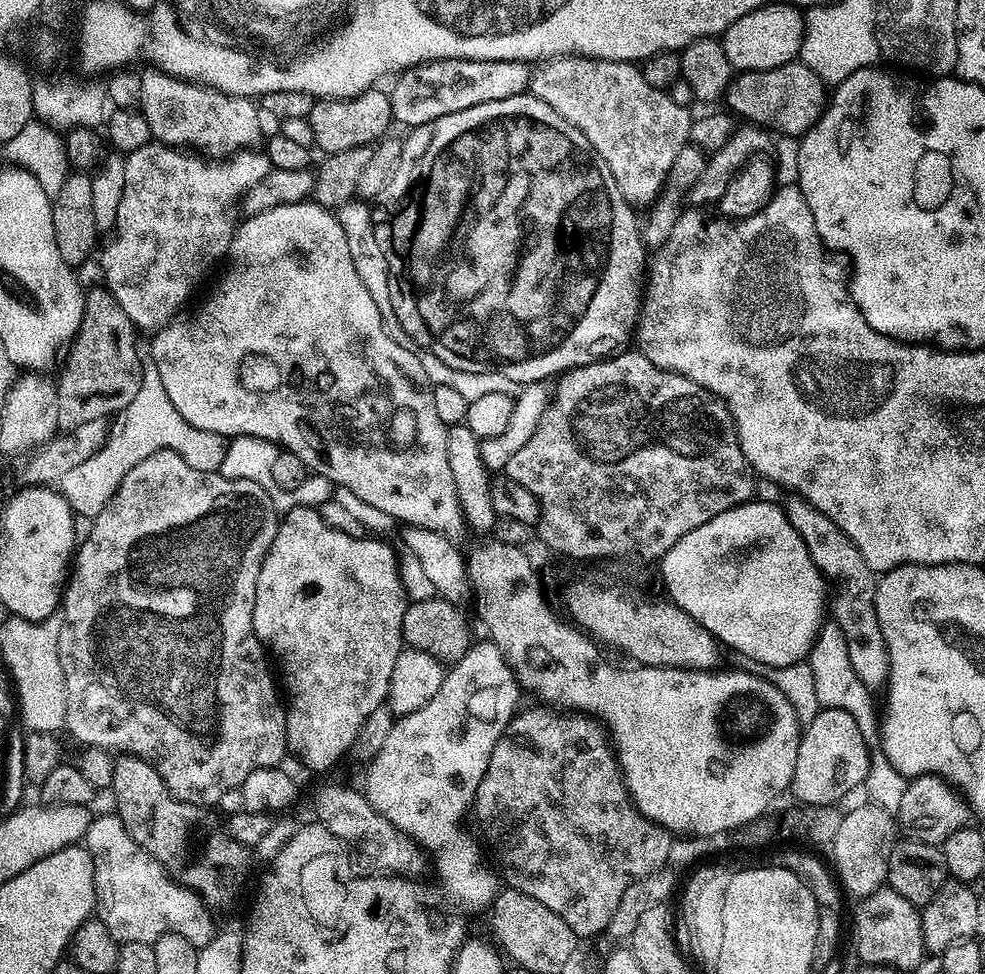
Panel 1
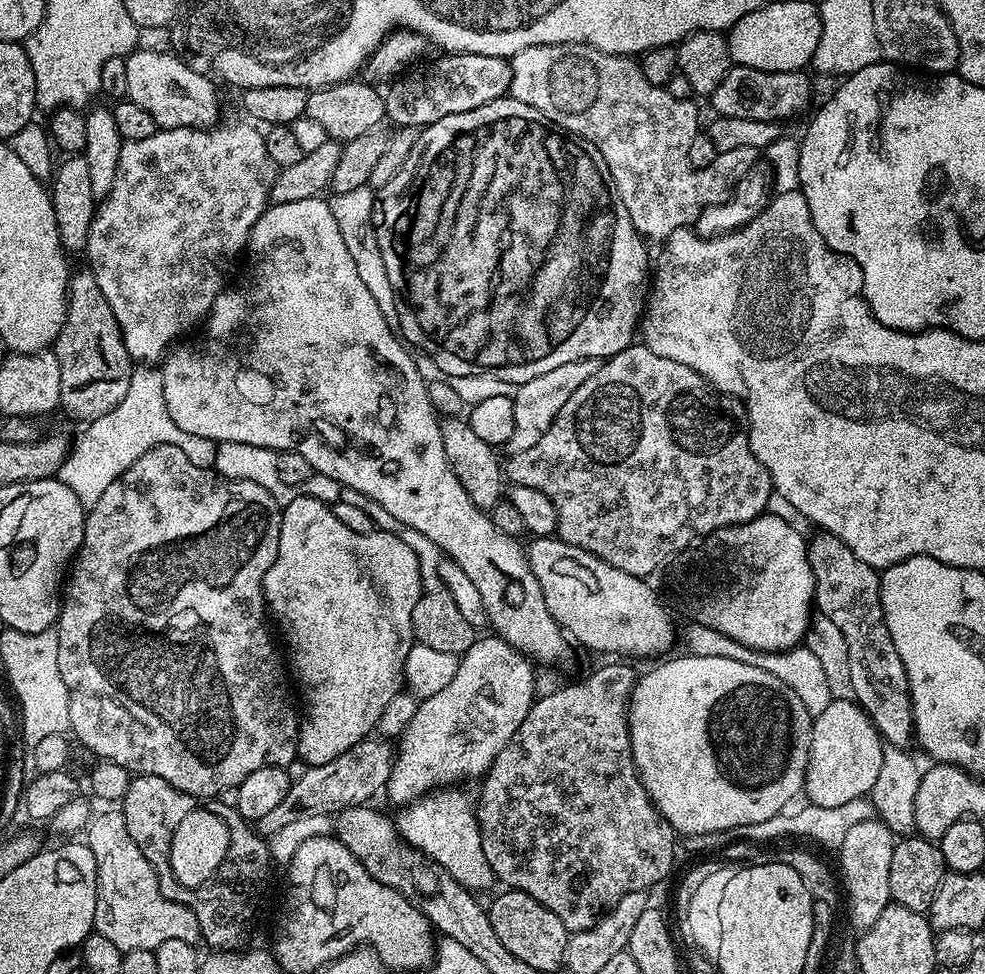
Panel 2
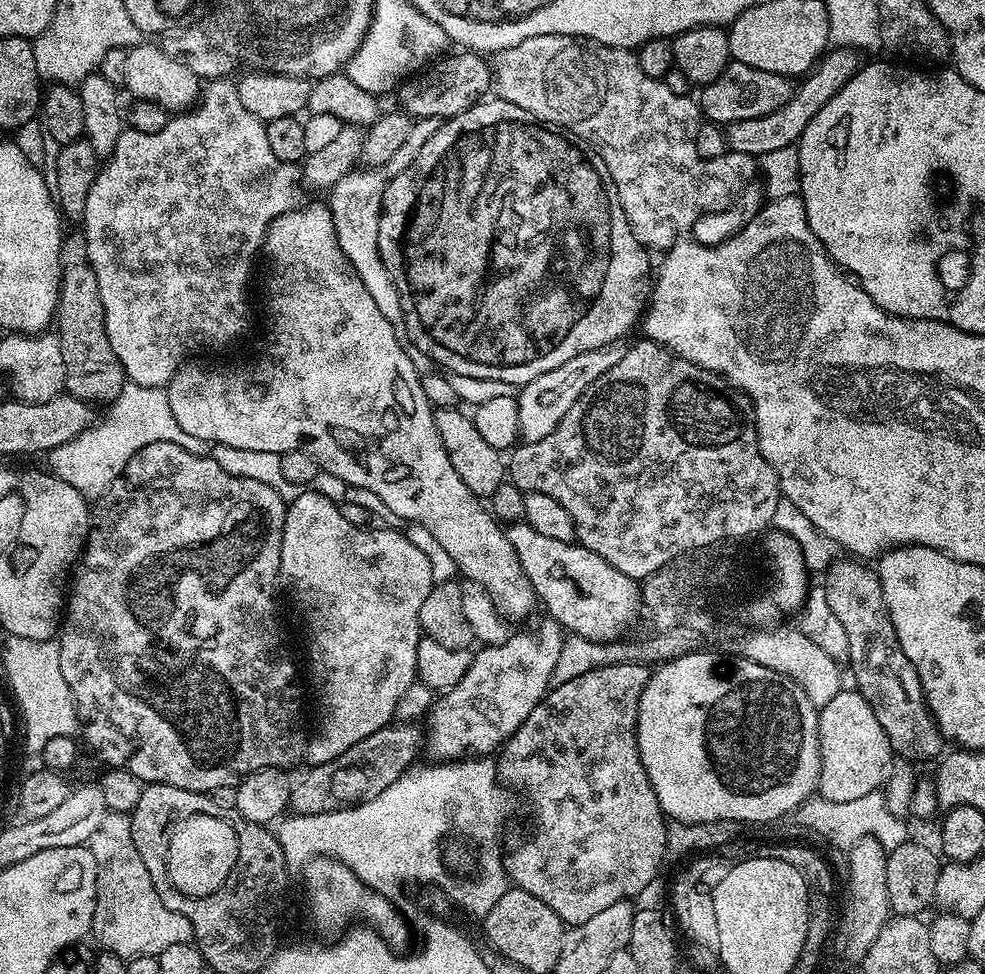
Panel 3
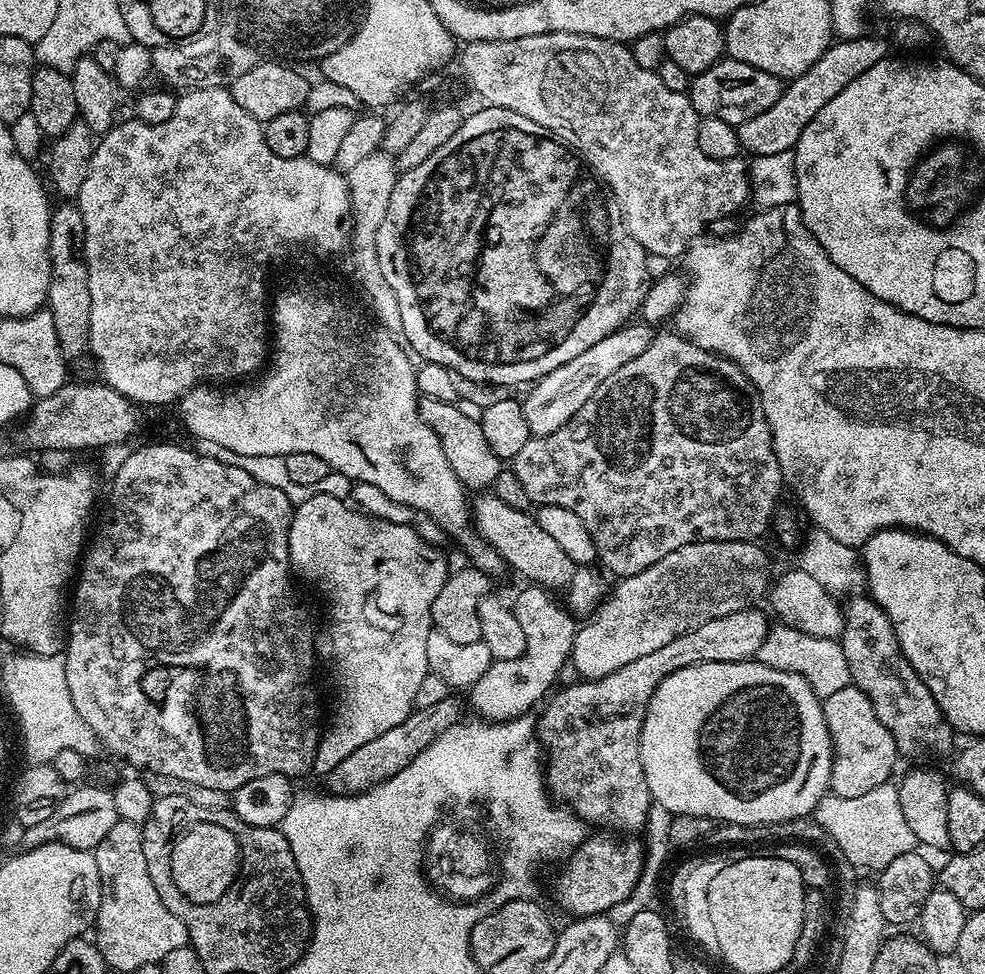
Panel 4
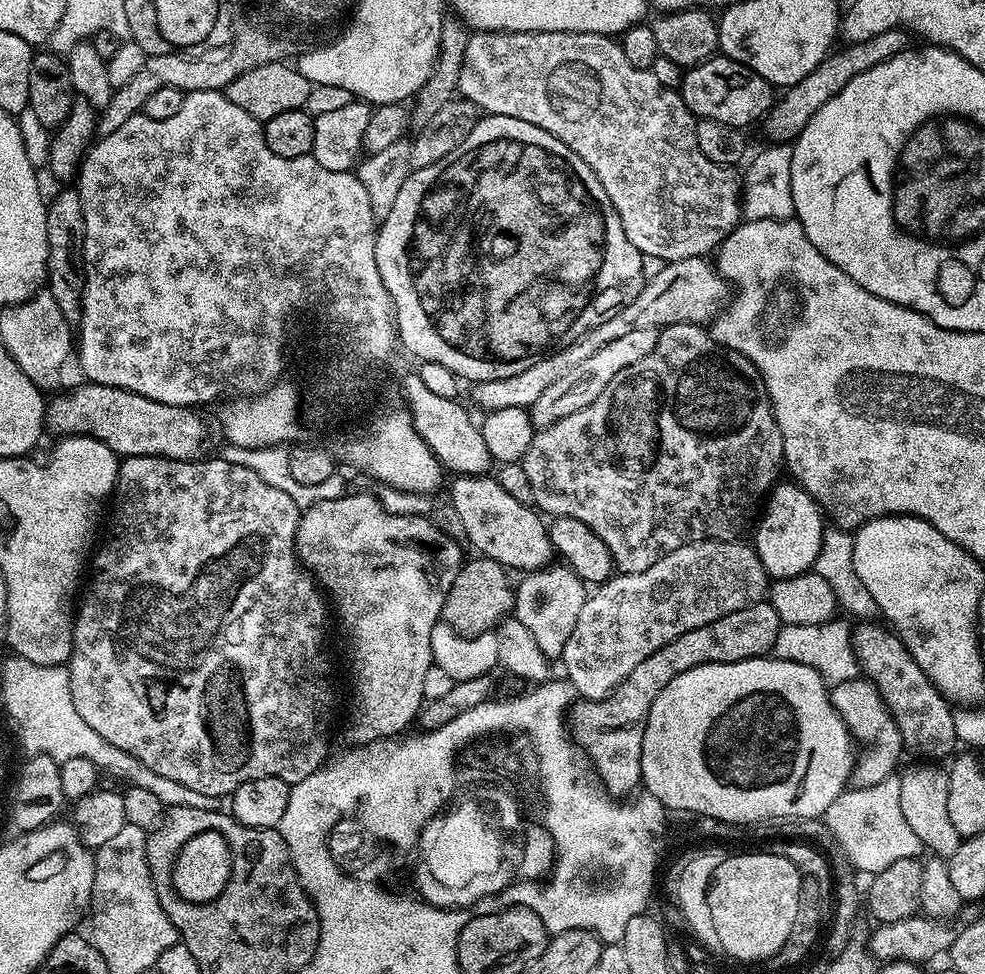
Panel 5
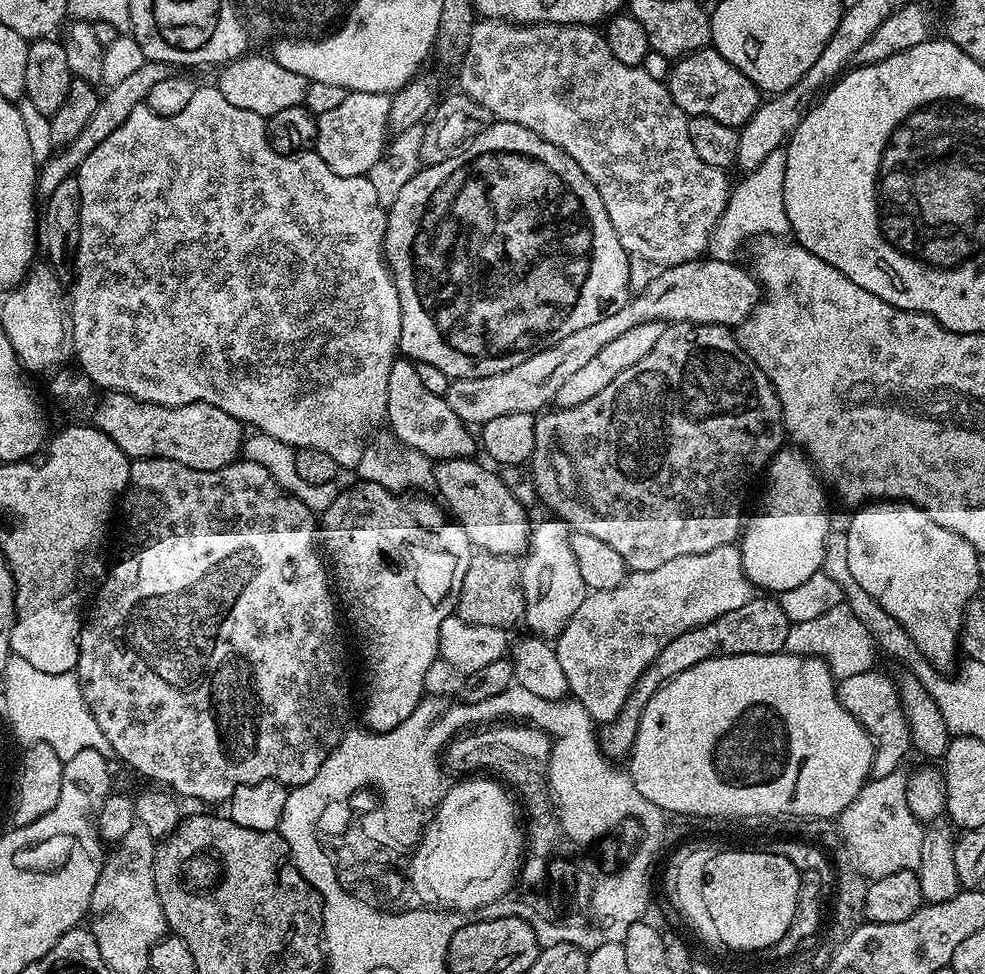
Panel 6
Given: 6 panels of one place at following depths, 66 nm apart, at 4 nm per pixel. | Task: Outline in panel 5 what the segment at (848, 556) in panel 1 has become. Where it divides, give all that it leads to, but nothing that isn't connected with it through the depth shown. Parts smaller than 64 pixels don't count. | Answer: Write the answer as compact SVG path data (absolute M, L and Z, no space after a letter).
M878 622L859 623L852 633L852 645L859 660L861 673L879 690L879 694L891 716L895 719L904 747L922 760L936 762L949 759L958 746L957 730L954 729L955 711L925 672L913 660L900 637Z

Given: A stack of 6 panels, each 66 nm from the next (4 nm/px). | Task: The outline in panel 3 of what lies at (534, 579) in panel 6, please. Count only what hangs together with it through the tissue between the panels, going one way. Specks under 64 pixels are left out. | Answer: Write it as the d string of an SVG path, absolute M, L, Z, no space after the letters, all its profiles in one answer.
M544 618L540 624L540 636L531 636L524 632L521 636L509 635L504 644L484 646L472 657L472 664L462 674L462 682L448 689L433 703L432 711L426 717L426 752L436 762L456 762L461 758L472 758L477 754L492 754L516 733L518 726L530 718L530 710L538 706L538 702L550 687L550 674L558 663L558 654L562 654L565 631L551 618Z

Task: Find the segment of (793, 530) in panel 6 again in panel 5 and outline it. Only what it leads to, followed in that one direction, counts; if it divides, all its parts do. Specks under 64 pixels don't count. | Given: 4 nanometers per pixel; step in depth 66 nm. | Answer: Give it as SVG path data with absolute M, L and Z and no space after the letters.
M780 482L773 487L762 508L756 528L754 547L762 566L772 580L794 578L809 571L818 558L822 546L822 534L826 527L826 517L820 511L814 498L795 482Z

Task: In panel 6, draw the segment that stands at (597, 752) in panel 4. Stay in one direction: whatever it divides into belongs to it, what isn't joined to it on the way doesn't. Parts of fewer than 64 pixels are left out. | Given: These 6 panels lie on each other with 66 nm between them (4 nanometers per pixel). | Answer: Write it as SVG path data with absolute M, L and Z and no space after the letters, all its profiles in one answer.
M768 594L757 595L742 610L730 610L730 614L722 614L722 618L714 618L714 622L706 622L697 628L686 630L686 634L678 634L674 642L666 642L662 654L645 670L628 695L627 702L622 706L615 720L607 721L599 729L600 750L609 758L627 757L631 753L638 722L642 718L642 710L646 702L667 680L674 679L678 674L698 666L698 662L713 660L715 656L741 656L742 654L774 654L783 652L786 646L786 634L790 634L792 621L786 618L786 610L782 610L779 599Z

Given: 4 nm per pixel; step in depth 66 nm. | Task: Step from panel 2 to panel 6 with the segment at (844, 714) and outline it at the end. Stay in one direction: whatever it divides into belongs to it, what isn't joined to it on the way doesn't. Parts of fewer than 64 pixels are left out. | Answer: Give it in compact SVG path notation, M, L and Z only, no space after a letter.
M873 670L866 674L854 674L851 678L842 678L836 685L836 693L838 694L838 702L842 702L842 706L846 706L846 710L864 727L868 735L875 738L872 754L872 776L880 779L901 771L902 765L900 763L907 758L908 752L913 751L913 747L911 726L908 724L908 716L900 701L900 689L897 681L895 679L892 681L884 672Z

